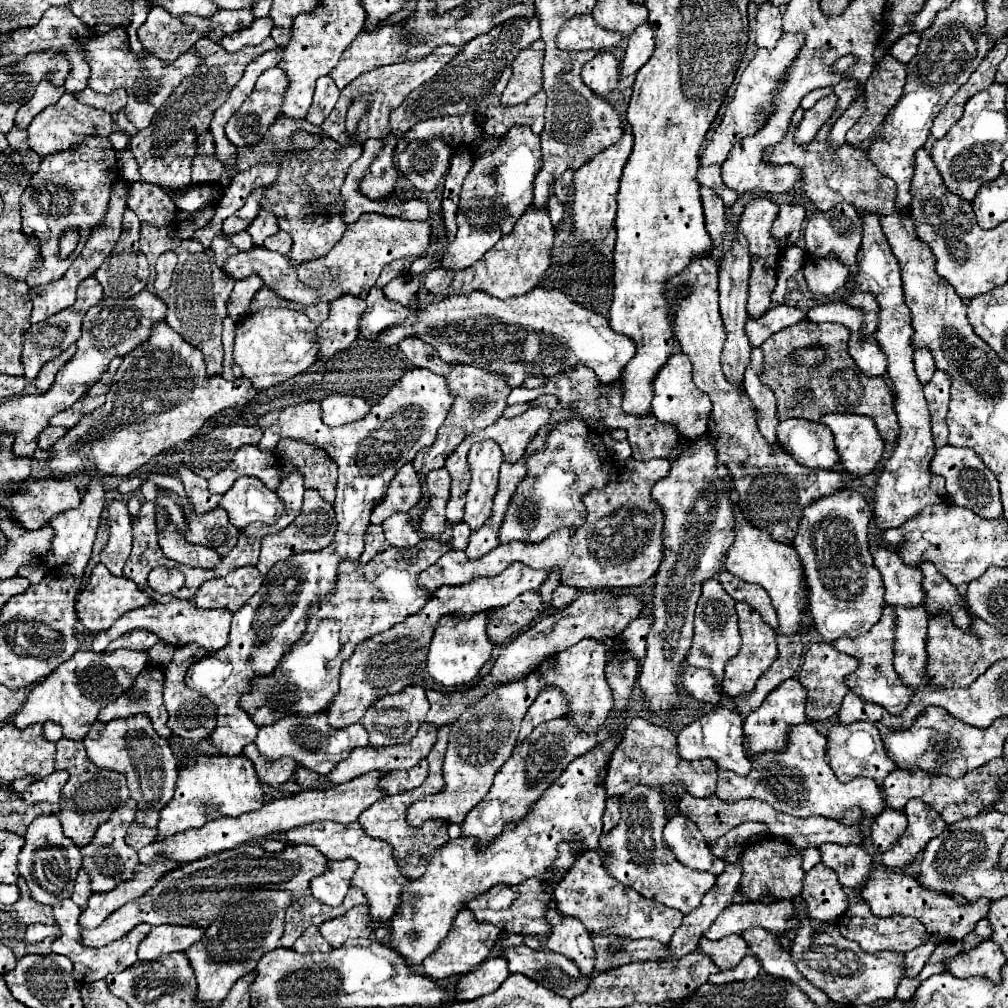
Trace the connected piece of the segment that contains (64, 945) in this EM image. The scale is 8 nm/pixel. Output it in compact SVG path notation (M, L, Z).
M136 925L136 927L134 927L132 931L128 931L128 935L124 935L122 939L118 939L118 941L106 945L106 947L98 947L98 949L86 947L86 945L82 945L82 943L76 941L76 939L64 939L64 937L60 937L60 939L56 939L56 941L52 943L52 953L60 953L60 955L66 955L68 959L72 959L72 963L74 963L72 977L74 977L78 983L82 983L82 985L84 985L84 983L94 983L94 981L98 981L98 979L104 979L104 977L110 975L110 973L120 973L120 971L128 969L130 965L134 965L134 963L138 961L136 949L138 949L140 941L148 935L150 929L152 929L150 925Z

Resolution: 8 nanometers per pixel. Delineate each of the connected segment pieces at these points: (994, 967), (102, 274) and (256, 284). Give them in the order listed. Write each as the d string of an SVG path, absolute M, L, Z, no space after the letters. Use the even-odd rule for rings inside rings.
M990 939L980 941L974 949L962 951L952 959L944 961L944 967L954 977L988 977L994 983L1000 983L1000 969L1004 967L1006 957L998 943Z
M125 209L122 222L122 235L114 247L114 251L104 259L102 267L94 273L98 283L104 289L106 297L114 299L130 299L132 295L140 293L146 287L148 281L148 261L146 257L138 251L138 237L140 237L140 223L137 215L130 209Z
M250 275L246 279L240 279L234 283L234 289L228 299L228 315L234 321L240 321L250 311L250 301L254 293L264 285L264 281L258 275Z

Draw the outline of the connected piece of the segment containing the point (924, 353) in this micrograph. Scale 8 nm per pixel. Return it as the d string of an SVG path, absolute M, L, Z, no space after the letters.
M918 349L914 351L914 369L916 369L916 375L918 375L918 381L922 385L926 385L934 371L936 371L936 363L934 363L934 357L930 355L928 349Z

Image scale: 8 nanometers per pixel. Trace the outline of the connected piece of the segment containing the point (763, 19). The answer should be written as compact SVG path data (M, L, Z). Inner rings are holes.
M766 1L758 15L756 15L756 45L772 49L776 41L782 35L782 15L784 15L784 5L774 7L770 1Z

